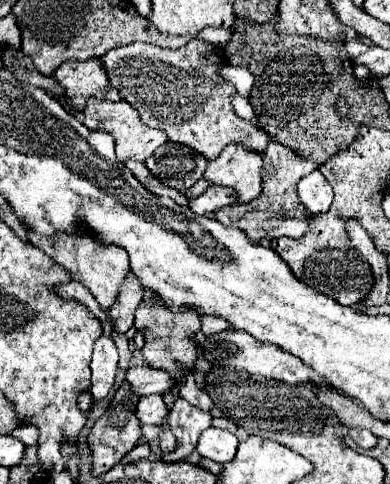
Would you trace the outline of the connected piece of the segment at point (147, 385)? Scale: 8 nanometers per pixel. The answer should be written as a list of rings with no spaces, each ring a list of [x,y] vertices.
[[[146,366],[128,368],[126,382],[130,384],[130,388],[136,396],[162,394],[162,392],[166,392],[166,388],[170,388],[170,380],[166,380],[166,376],[162,376],[162,372],[154,372],[154,368],[146,368]]]

